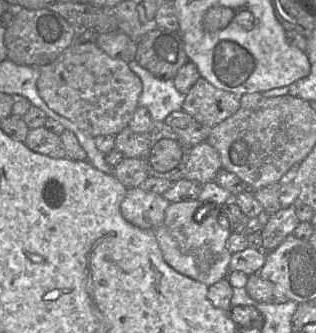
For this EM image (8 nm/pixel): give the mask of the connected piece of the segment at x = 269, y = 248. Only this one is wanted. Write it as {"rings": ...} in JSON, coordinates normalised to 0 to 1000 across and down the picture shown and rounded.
{"rings":[[[930,616],[892,622],[851,649],[826,691],[829,751],[842,760],[867,754],[908,709],[930,700],[946,670]]]}

